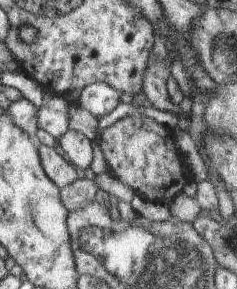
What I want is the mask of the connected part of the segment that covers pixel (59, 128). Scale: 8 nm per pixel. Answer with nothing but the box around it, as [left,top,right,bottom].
[37,94,68,140]

